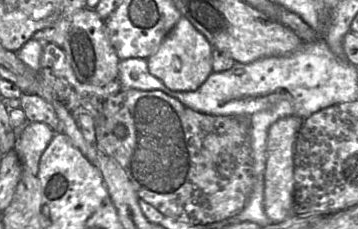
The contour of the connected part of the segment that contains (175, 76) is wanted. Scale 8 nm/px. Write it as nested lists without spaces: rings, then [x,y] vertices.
[[[181,17],[148,60],[149,72],[174,91],[194,91],[212,73],[213,47],[185,17]]]

